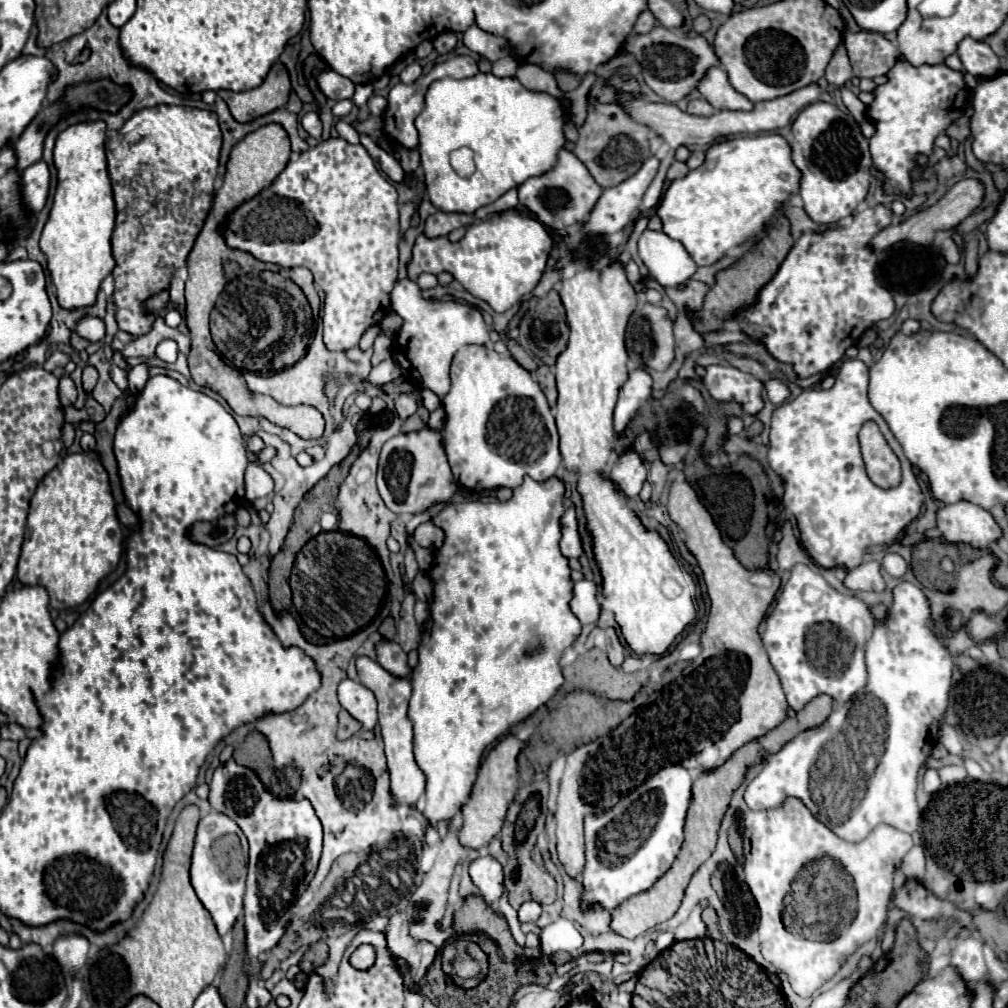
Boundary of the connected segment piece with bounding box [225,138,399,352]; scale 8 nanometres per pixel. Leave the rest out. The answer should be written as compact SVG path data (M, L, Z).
M329 138L303 152L287 164L269 188L227 216L225 240L233 248L251 252L257 260L285 268L305 266L313 272L315 282L327 296L323 306L323 342L333 352L357 346L363 332L379 324L389 312L389 294L399 270L399 204L393 184L377 172L363 144Z

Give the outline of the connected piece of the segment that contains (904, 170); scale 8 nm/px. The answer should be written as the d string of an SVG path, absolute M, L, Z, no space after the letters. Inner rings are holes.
M907 60L897 62L889 74L889 82L877 86L875 100L867 106L867 116L877 126L875 136L869 140L873 164L885 172L885 190L893 194L911 194L911 168L917 154L931 154L933 140L963 114L967 102L967 86L961 72L945 64L911 66Z

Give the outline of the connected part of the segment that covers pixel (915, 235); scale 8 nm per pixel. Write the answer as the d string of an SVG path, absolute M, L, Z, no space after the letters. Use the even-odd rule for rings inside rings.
M965 178L965 180L959 180L957 184L953 184L947 194L937 200L933 206L925 208L925 210L919 210L917 214L909 216L907 220L899 222L899 224L891 224L887 226L885 230L881 230L873 240L873 248L889 248L891 244L895 242L901 242L901 240L909 240L909 242L917 242L917 244L931 244L933 242L933 236L937 230L945 230L945 228L951 228L951 226L957 226L961 220L965 220L983 200L983 186L979 184L979 180L973 180L973 178Z

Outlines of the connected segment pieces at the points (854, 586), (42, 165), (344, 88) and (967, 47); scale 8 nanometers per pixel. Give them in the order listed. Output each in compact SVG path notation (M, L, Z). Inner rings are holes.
M871 560L863 562L861 566L847 572L845 586L851 590L875 590L881 592L885 588L885 582L881 578L881 562Z
M45 160L35 162L21 174L21 184L23 184L23 196L25 204L31 212L39 212L49 196L49 166Z
M315 70L313 78L317 80L319 90L331 100L345 100L351 98L355 92L355 84L333 70Z
M967 36L959 42L957 54L963 62L963 68L977 78L993 76L999 70L999 58L985 40L973 40Z

